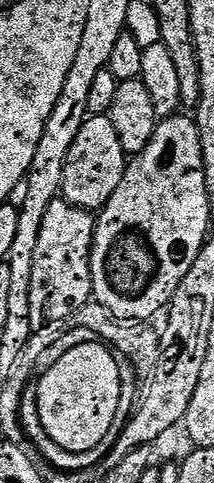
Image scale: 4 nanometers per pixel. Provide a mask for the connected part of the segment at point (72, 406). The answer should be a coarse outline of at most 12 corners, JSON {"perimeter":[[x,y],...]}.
{"perimeter":[[67,350],[41,377],[37,419],[66,454],[105,443],[119,360]]}

